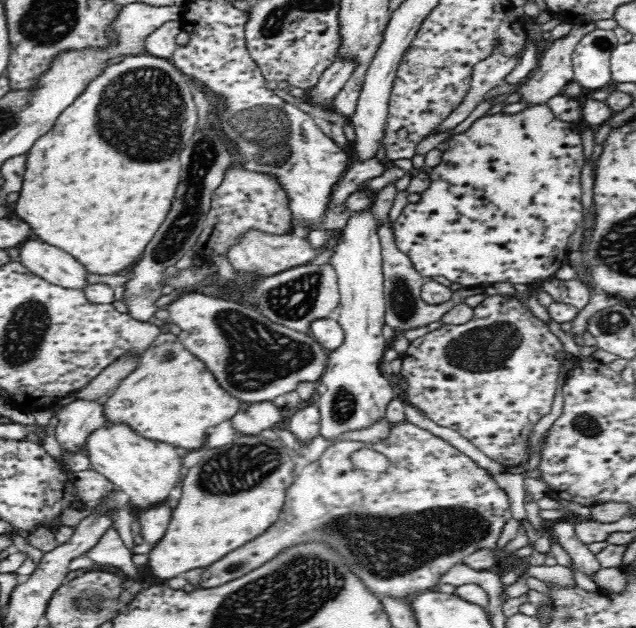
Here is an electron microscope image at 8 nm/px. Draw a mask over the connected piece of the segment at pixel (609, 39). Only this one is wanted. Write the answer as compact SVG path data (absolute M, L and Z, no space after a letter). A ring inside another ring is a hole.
M596 29L582 37L573 53L573 79L585 90L599 90L611 78L611 51L618 45L614 30Z

